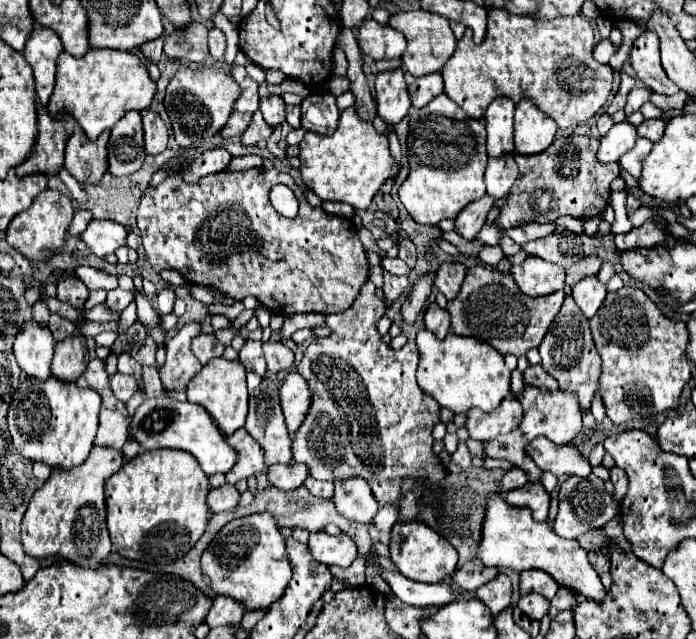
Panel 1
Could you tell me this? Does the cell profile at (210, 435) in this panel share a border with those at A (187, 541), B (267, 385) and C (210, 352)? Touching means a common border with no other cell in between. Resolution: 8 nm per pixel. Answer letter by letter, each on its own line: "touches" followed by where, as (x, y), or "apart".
A: touches (184, 452)
B: apart
C: apart

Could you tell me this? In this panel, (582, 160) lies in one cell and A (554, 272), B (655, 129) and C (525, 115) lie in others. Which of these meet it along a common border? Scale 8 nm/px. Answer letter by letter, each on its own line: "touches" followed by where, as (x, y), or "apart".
A: apart
B: apart
C: touches (536, 153)

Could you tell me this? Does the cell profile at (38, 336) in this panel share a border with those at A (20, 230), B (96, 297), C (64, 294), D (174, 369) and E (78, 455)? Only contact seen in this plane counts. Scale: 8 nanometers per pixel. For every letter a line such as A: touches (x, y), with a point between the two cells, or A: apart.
A: apart
B: apart
C: apart
D: apart
E: touches (36, 377)

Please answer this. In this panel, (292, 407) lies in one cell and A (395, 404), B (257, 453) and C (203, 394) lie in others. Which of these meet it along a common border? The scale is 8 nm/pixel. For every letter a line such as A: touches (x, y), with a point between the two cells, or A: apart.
A: touches (311, 400)
B: apart
C: apart

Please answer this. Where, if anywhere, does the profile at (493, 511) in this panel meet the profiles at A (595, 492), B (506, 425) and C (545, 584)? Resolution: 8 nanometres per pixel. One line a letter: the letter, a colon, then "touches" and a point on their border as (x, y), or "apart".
A: touches (561, 535)
B: apart
C: touches (543, 571)

